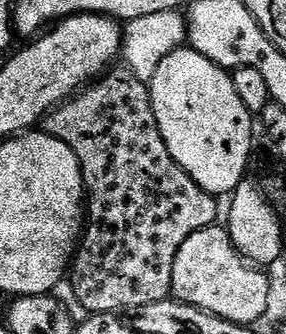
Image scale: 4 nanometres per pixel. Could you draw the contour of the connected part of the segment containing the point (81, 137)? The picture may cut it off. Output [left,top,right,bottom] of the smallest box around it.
[43,69,218,314]

